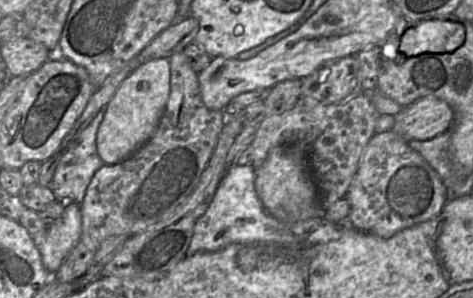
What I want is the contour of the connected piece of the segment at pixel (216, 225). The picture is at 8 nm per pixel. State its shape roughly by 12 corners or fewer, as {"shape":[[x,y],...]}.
{"shape":[[252,164],[229,165],[186,256],[231,244],[316,245],[346,217],[282,222],[265,210]]}

